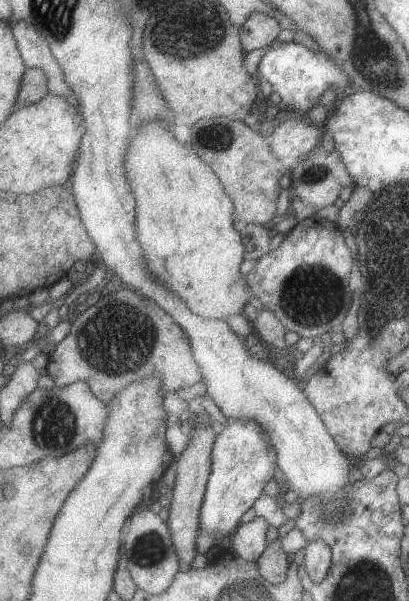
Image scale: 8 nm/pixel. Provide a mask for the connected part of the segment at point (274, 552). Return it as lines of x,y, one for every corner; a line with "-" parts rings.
280,540
269,543
256,561
261,576
273,584
283,582
289,568
288,554
284,551

